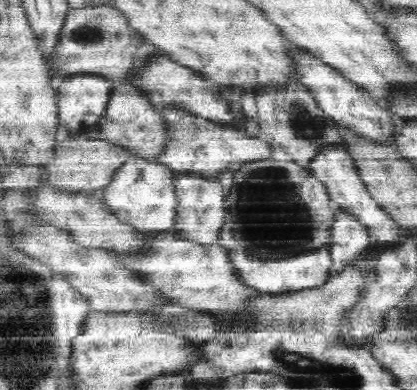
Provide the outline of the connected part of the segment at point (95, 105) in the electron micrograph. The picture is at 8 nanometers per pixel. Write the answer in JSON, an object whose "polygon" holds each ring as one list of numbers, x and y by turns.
{"polygon":[[73,74,56,89,58,120,70,134,86,134,100,130,106,119,107,105,116,84,109,78,99,74]]}

